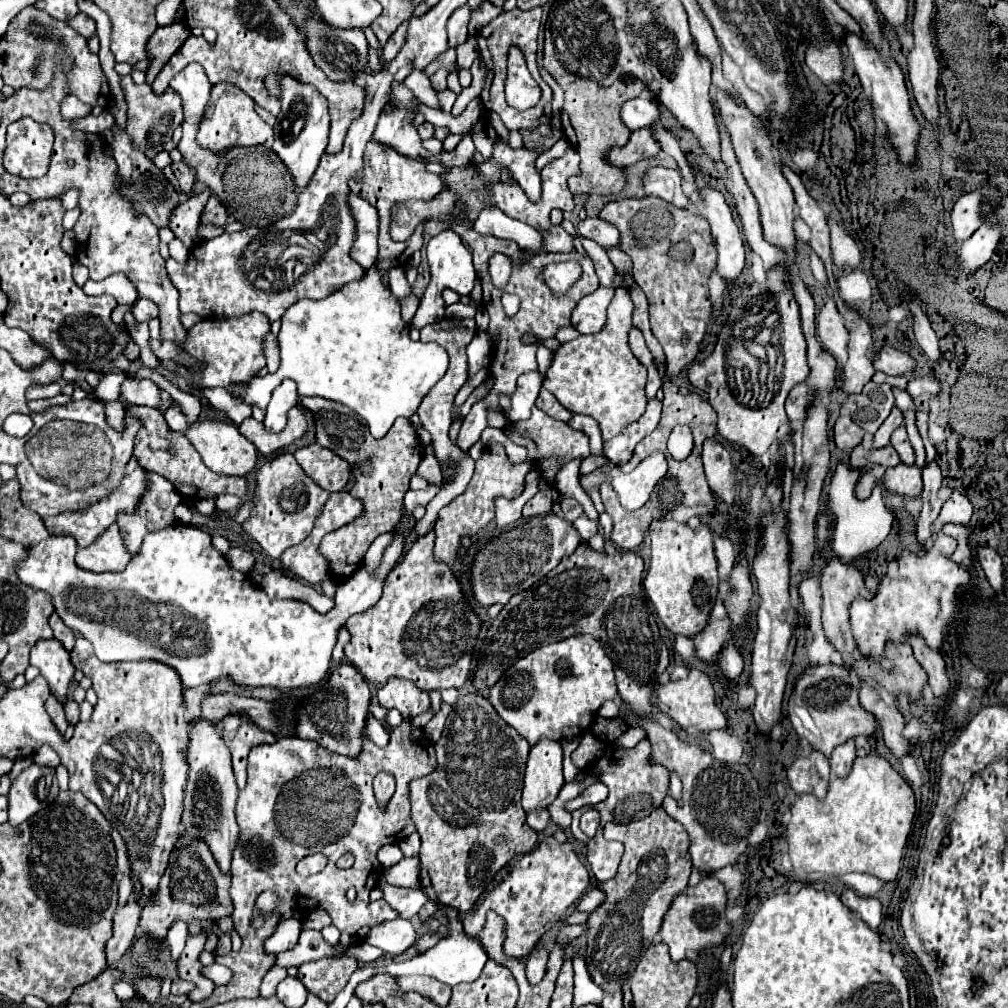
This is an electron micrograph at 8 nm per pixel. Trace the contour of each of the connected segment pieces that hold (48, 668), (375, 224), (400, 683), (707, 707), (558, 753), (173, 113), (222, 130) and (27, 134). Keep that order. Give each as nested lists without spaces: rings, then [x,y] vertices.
[[[41,639],[31,649],[31,665],[37,667],[47,679],[47,683],[51,685],[51,693],[55,693],[59,701],[65,701],[69,683],[75,675],[69,651],[65,651],[65,647],[57,643],[57,639]]]
[[[357,195],[349,197],[349,205],[353,209],[355,221],[357,221],[357,239],[351,249],[351,257],[363,265],[365,269],[371,269],[379,255],[379,215],[377,209]]]
[[[389,679],[383,689],[377,689],[375,697],[381,707],[399,709],[403,717],[415,717],[431,709],[429,695],[405,679]]]
[[[691,669],[687,679],[671,681],[667,685],[659,685],[657,687],[657,701],[659,701],[659,709],[665,715],[669,715],[683,729],[693,727],[699,733],[709,733],[709,731],[715,731],[715,729],[727,729],[729,727],[727,715],[715,705],[715,693],[713,693],[711,679],[699,669]]]
[[[541,739],[531,747],[527,759],[523,809],[547,809],[557,799],[563,785],[563,747],[557,741]]]
[[[121,75],[121,89],[125,93],[125,101],[127,101],[127,125],[125,131],[131,135],[133,145],[139,147],[141,153],[145,153],[147,159],[155,159],[155,155],[159,151],[163,151],[165,141],[171,139],[173,129],[177,129],[183,123],[183,107],[181,107],[181,99],[173,89],[167,89],[163,95],[155,97],[151,87],[147,83],[143,85],[135,85],[131,75]]]
[[[217,83],[213,87],[211,101],[205,111],[205,121],[201,123],[201,129],[197,133],[197,141],[211,149],[211,151],[223,151],[233,145],[259,145],[273,139],[273,127],[269,127],[253,109],[253,99],[245,95],[239,87],[233,87],[233,83]]]
[[[29,117],[17,119],[7,127],[7,149],[3,165],[9,173],[33,179],[43,177],[53,149],[53,127]]]

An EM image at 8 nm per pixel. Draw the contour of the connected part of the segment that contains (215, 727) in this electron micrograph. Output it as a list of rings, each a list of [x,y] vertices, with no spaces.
[[[201,717],[197,719],[197,723],[189,723],[189,743],[185,747],[185,759],[189,763],[189,777],[185,787],[183,827],[189,837],[203,841],[213,853],[219,869],[223,873],[229,873],[231,853],[239,843],[239,827],[235,821],[235,803],[239,789],[233,777],[229,747],[225,747],[225,741],[221,739],[221,725],[209,723]]]

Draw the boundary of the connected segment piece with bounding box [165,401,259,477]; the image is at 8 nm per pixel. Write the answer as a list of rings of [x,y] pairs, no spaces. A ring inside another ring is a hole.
[[[171,401],[171,405],[165,409],[165,417],[167,417],[167,425],[173,431],[183,433],[191,445],[197,449],[197,453],[201,455],[203,463],[215,471],[215,473],[225,473],[225,475],[239,475],[245,477],[249,475],[253,469],[257,469],[257,449],[251,441],[247,441],[241,433],[239,427],[231,421],[223,421],[223,419],[197,419],[195,423],[187,423],[187,415],[181,411],[181,405],[177,401]]]

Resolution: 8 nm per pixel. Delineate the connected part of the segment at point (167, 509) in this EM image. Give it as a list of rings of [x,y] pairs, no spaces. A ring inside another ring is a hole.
[[[151,473],[151,487],[143,495],[143,501],[135,515],[121,515],[119,527],[125,535],[125,547],[131,555],[137,555],[141,543],[149,531],[159,531],[175,525],[175,507],[181,503],[181,495],[161,475]]]

